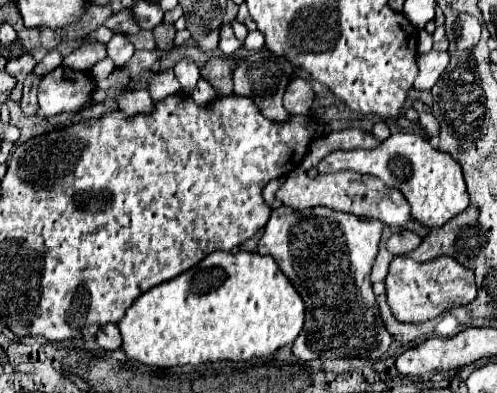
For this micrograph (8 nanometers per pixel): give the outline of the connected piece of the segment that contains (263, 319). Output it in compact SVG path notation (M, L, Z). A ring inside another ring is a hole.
M215 251L193 269L171 281L155 285L137 297L119 321L119 329L123 337L123 351L131 361L153 367L179 367L213 361L249 361L251 357L273 355L279 347L293 343L303 329L303 321L303 299L271 257L247 251Z

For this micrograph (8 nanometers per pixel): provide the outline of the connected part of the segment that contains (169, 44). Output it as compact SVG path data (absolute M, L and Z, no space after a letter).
M161 23L159 27L155 27L153 29L153 37L155 37L155 43L157 43L157 47L159 49L173 49L175 47L175 43L173 43L173 39L175 39L175 27L171 25L171 23Z

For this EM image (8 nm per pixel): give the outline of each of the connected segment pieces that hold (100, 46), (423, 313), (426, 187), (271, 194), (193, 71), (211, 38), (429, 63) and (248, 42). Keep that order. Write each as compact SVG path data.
M91 41L91 43L83 43L73 53L65 55L61 65L75 69L75 71L89 71L97 61L105 57L107 57L107 45L99 41Z
M405 255L395 257L385 279L385 289L391 313L399 323L425 323L427 319L439 317L451 307L463 307L471 303L477 295L475 273L457 263L453 257L445 255L425 263L417 263Z
M399 131L381 141L375 149L363 151L333 151L323 157L317 165L321 175L335 173L343 169L353 169L357 173L369 173L379 177L387 187L399 189L413 209L413 219L427 227L443 227L449 219L463 213L469 205L469 195L465 189L463 169L449 155L439 149L433 149L427 139L413 131Z
M283 177L269 181L269 185L263 189L263 201L265 201L271 209L275 209L275 207L281 205L281 203L275 199L275 191L277 191L281 185L283 185Z
M181 59L181 61L173 67L173 71L175 71L175 77L177 77L177 81L181 83L181 87L183 87L185 93L189 93L189 91L195 87L195 83L199 81L199 77L201 77L199 67L197 67L191 59Z
M215 29L198 40L197 46L205 51L214 50L216 47L219 46L219 39L220 39L220 29Z
M431 49L429 53L419 55L419 75L413 87L419 91L429 91L437 83L437 79L443 75L447 63L449 63L449 53Z
M249 31L245 37L245 49L249 51L259 51L263 47L263 35L259 31Z

